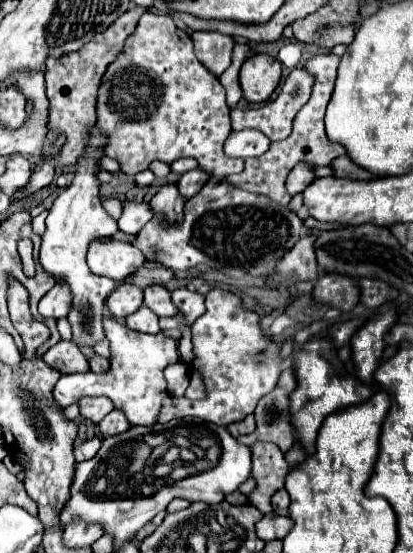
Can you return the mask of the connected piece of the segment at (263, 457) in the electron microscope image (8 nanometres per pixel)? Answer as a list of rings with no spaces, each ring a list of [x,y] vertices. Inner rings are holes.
[[[255,443],[253,453],[253,479],[257,481],[255,491],[249,495],[249,503],[261,513],[271,513],[271,497],[275,491],[285,487],[285,475],[289,465],[283,453],[273,443]]]

